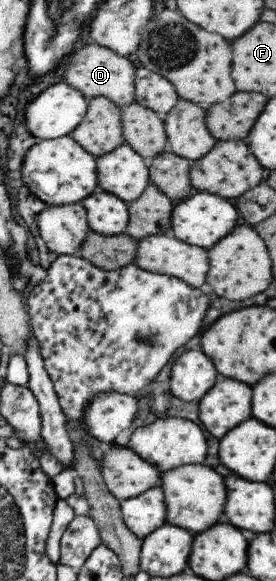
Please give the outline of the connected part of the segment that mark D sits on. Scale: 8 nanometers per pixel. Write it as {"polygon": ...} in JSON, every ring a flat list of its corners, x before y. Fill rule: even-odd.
{"polygon":[[98,43,76,48,70,56,68,68,63,73,62,82,83,92,89,100,96,97,110,97,121,109,136,102,135,74,138,65,128,58,120,56,111,48,100,46]]}

